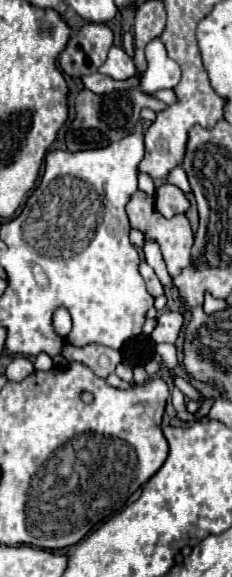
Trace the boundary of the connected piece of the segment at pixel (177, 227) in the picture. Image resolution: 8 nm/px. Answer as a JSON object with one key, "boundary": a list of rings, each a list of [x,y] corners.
{"boundary":[[[138,191],[132,201],[128,203],[128,217],[130,217],[130,225],[140,229],[146,237],[150,239],[156,239],[162,247],[162,255],[164,255],[164,261],[166,261],[166,267],[168,267],[168,273],[170,277],[176,277],[180,275],[180,271],[190,265],[190,247],[192,247],[192,241],[194,241],[194,235],[192,235],[192,229],[190,229],[190,223],[184,215],[176,215],[174,219],[166,219],[162,217],[158,211],[154,211],[152,207],[152,197],[144,195],[142,191]]]}

